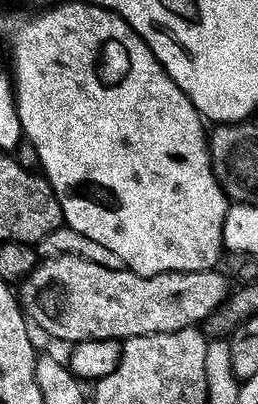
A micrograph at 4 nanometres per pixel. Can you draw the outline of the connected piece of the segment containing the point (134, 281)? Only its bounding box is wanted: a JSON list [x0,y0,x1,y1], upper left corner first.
[20,256,232,340]

